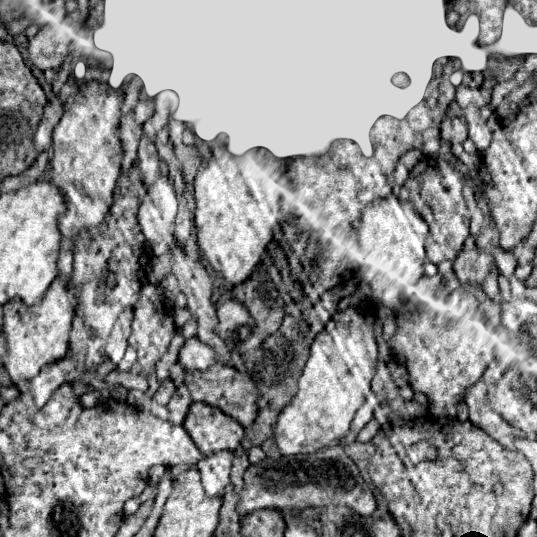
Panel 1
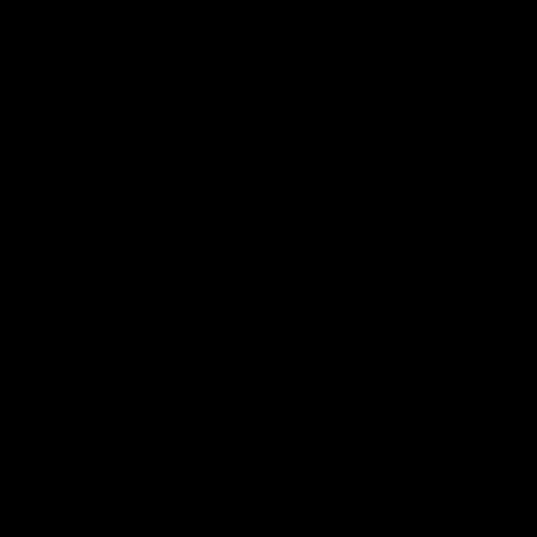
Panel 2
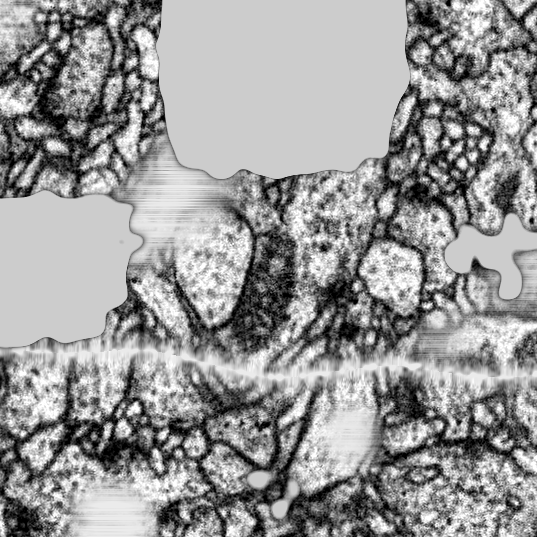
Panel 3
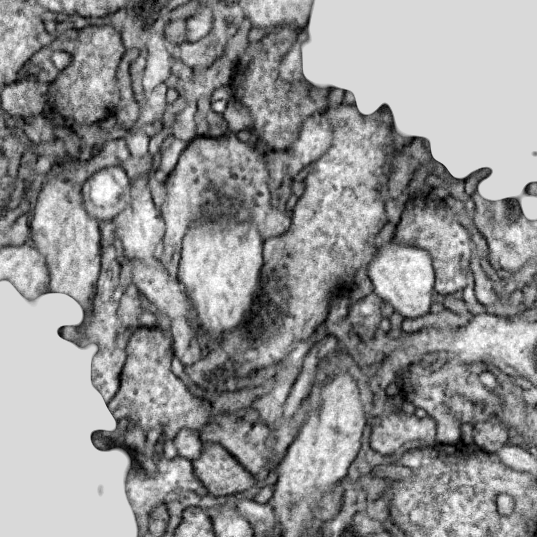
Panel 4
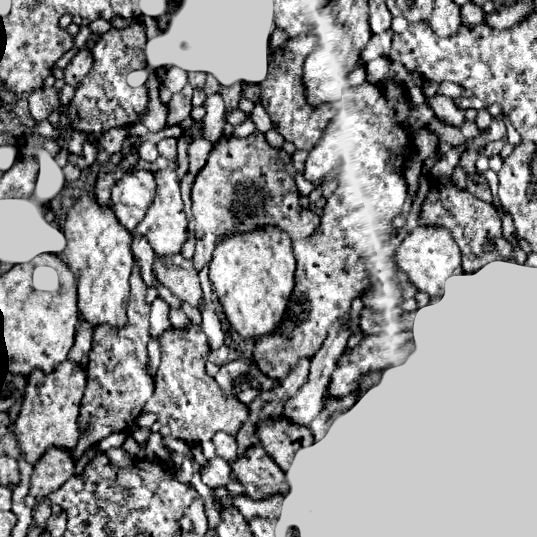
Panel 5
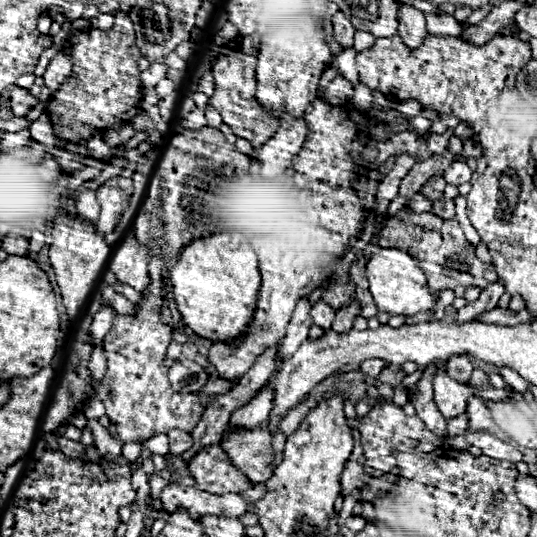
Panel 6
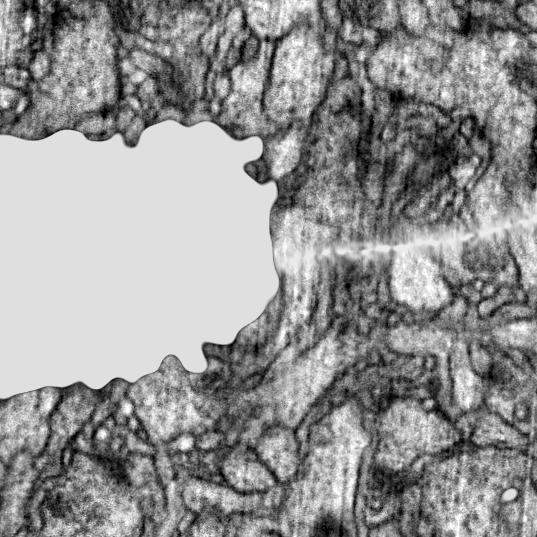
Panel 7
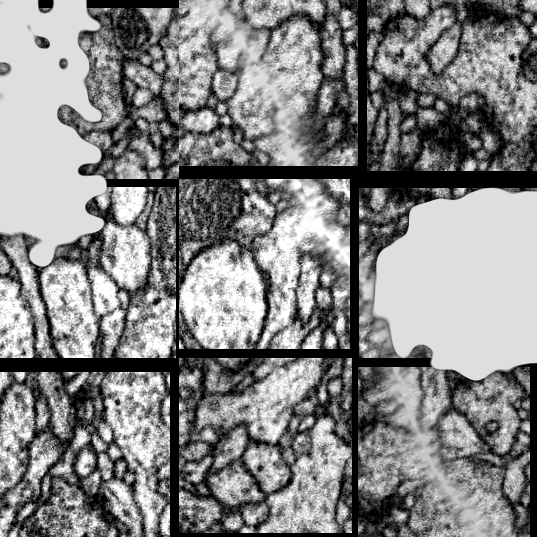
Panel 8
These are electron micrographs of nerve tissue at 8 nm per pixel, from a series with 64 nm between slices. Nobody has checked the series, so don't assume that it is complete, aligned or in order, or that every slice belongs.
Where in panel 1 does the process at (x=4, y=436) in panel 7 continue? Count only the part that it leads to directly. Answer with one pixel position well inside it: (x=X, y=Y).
(x=42, y=335)

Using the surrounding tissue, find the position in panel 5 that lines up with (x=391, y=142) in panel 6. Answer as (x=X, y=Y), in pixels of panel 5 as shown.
(x=424, y=125)

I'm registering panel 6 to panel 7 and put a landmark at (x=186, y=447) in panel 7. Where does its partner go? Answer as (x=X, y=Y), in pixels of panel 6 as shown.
(x=159, y=449)

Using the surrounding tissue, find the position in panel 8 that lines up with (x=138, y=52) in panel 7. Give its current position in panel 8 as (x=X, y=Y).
(x=146, y=72)

